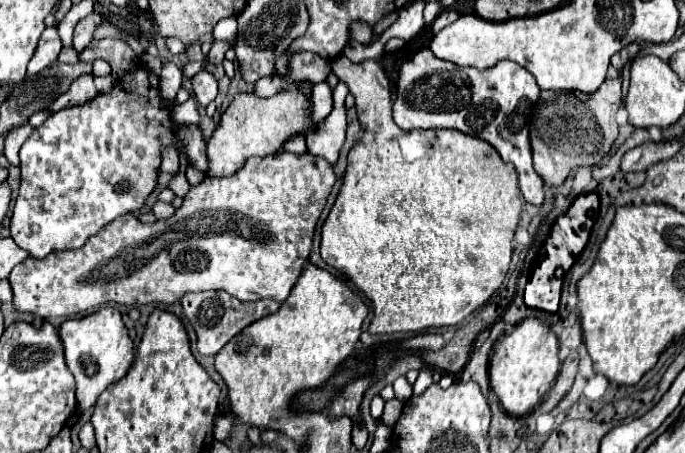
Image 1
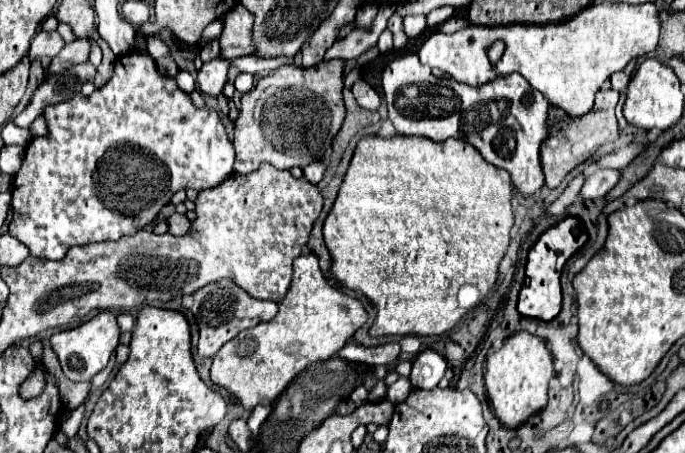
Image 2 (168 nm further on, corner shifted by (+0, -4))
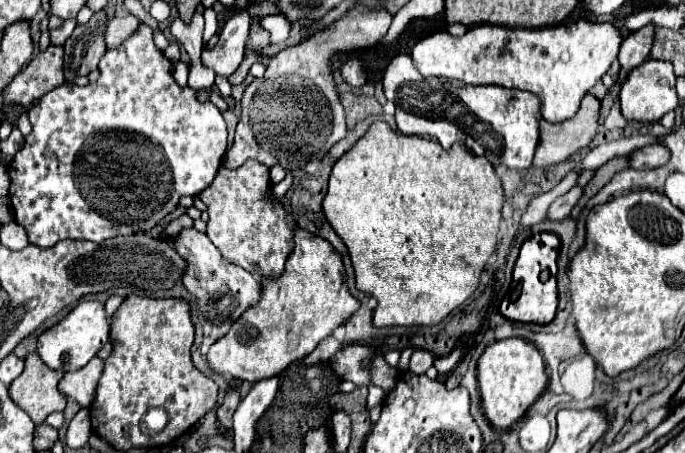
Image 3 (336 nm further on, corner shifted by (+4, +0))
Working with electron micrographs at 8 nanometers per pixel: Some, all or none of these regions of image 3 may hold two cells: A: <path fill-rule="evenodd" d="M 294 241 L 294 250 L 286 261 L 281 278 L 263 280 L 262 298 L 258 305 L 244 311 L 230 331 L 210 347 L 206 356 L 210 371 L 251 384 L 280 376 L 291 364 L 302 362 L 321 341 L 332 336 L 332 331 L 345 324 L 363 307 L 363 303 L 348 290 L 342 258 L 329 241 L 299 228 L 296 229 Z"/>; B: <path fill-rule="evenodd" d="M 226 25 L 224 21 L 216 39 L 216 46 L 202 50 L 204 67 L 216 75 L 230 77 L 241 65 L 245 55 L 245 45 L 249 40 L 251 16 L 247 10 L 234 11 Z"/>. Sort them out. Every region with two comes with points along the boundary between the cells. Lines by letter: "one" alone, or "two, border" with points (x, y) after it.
A: one
B: one

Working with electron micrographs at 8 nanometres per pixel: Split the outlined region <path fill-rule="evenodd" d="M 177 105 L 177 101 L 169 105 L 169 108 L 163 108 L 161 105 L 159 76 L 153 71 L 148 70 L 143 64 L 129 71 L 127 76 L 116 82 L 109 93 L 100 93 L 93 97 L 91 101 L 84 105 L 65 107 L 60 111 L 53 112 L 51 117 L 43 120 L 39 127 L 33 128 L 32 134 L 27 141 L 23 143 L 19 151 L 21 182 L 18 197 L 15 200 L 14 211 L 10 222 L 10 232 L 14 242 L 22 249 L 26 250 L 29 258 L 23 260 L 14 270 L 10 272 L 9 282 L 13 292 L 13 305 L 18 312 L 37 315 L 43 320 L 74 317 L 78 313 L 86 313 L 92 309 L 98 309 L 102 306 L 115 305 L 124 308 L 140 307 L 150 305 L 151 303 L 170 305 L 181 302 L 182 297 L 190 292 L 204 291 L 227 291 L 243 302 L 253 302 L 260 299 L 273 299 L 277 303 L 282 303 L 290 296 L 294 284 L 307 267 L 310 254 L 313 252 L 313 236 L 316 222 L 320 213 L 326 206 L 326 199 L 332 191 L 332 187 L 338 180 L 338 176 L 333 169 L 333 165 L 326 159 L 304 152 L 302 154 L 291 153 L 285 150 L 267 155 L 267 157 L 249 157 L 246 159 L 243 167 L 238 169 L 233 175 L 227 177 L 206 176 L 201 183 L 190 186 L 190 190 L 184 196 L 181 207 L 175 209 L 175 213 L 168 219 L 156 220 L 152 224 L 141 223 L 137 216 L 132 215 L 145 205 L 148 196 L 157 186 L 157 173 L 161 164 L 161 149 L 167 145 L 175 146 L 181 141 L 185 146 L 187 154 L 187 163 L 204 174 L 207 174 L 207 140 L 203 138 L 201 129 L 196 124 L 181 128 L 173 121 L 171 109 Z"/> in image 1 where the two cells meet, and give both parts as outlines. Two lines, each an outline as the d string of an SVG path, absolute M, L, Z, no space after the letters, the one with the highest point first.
M141 63L116 82L109 93L100 93L84 105L53 112L39 127L33 128L19 151L21 182L9 227L14 242L33 259L45 259L54 251L82 247L88 238L96 235L113 219L145 205L157 186L161 149L167 145L175 146L181 141L185 146L187 163L207 174L207 140L197 124L181 128L173 121L171 109L176 105L177 101L173 100L169 108L163 108L159 76Z
M279 150L267 157L249 157L233 175L206 176L198 185L190 186L184 203L168 219L144 224L132 212L125 213L102 227L78 249L54 251L45 259L23 260L8 278L13 305L18 312L47 320L74 317L109 305L120 308L124 308L122 305L138 308L151 303L170 305L181 302L190 292L227 291L243 302L273 299L282 303L309 263L316 222L336 180L333 165L309 152L296 154Z

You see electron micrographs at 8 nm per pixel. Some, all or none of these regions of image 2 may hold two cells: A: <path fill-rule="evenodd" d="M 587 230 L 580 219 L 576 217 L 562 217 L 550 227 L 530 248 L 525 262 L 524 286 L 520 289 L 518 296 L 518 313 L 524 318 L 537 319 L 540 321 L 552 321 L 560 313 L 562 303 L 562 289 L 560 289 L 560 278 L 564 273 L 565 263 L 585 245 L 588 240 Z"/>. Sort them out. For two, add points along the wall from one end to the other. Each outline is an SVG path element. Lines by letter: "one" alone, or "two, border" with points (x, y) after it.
A: one

